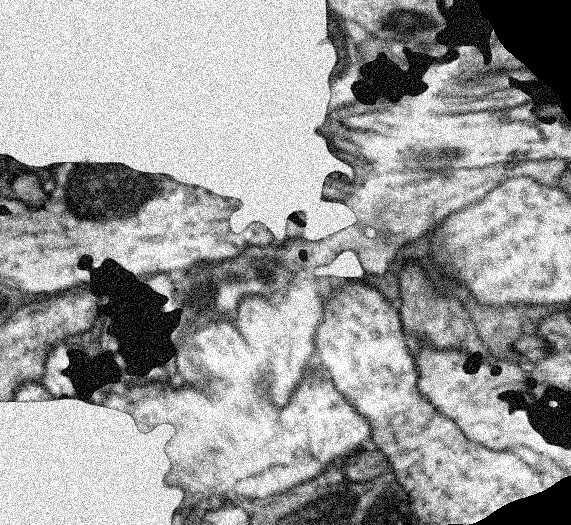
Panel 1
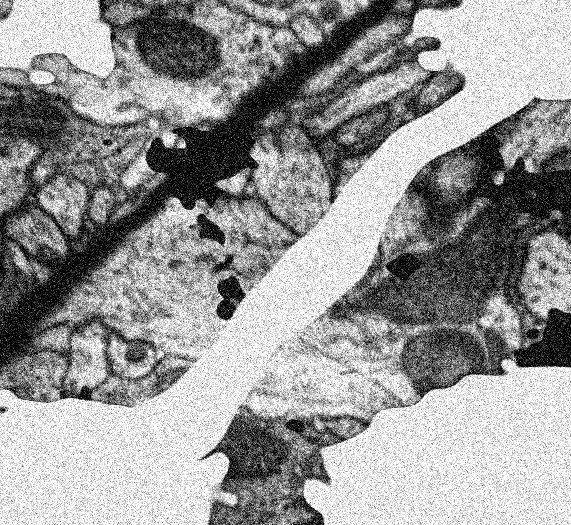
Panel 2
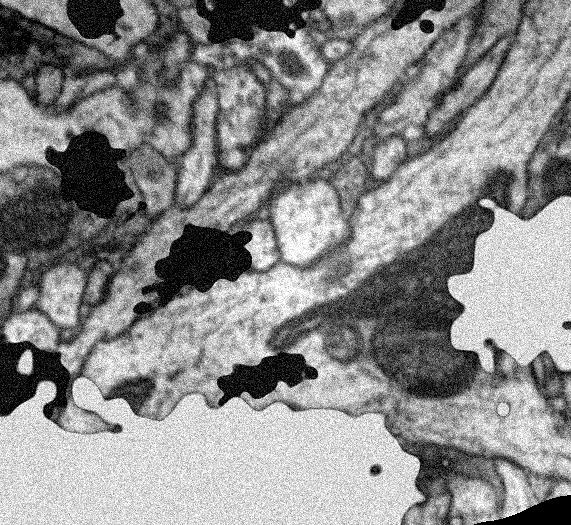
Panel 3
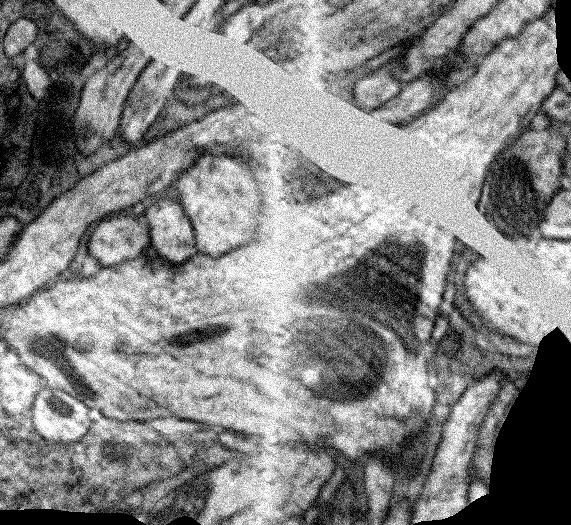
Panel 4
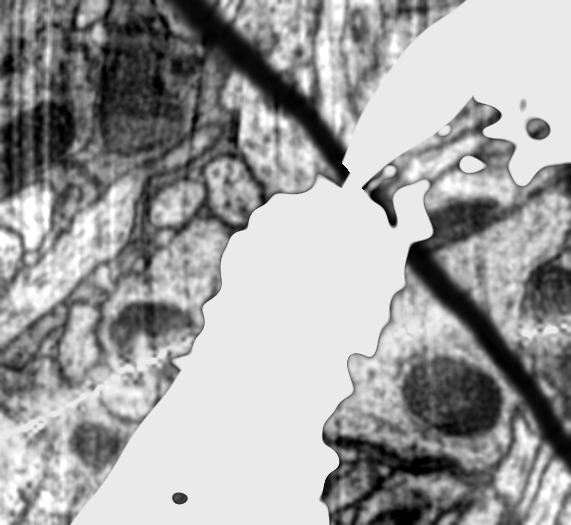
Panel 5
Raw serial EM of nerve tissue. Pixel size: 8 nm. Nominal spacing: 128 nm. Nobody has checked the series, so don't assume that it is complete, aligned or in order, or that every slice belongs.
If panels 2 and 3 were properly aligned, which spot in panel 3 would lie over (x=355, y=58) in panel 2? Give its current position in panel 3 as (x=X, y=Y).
(x=351, y=111)

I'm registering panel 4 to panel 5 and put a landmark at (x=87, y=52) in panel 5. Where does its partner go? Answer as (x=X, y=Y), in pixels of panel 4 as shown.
(x=16, y=77)

